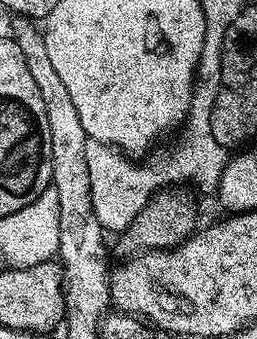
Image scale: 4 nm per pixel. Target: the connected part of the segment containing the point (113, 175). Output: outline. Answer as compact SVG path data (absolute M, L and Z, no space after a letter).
M197 65L193 93L189 99L189 111L183 120L185 133L166 157L150 155L149 164L132 164L129 161L132 159L126 158L118 149L89 139L85 149L87 174L91 178L93 209L95 218L99 218L106 233L124 232L131 221L141 213L143 206L147 206L157 192L168 185L165 184L168 180L177 182L183 178L201 192L218 191L225 165L231 159L230 153L221 144L217 144L211 134L211 106L215 102L215 94L220 85L221 68L203 68Z

